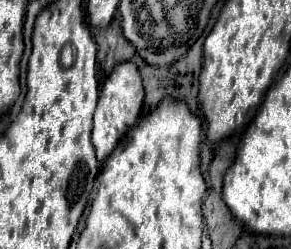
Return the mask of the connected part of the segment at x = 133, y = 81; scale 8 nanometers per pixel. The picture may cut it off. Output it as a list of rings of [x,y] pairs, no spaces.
[[[119,63],[99,91],[99,103],[93,117],[93,147],[101,163],[111,155],[119,139],[139,121],[141,111],[143,111],[143,85],[139,69],[133,63]]]

